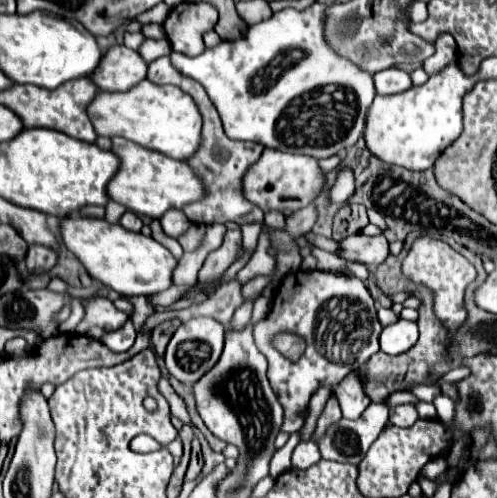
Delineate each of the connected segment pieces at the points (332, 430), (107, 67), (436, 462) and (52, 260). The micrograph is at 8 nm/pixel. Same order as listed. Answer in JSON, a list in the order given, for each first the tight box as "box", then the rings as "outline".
[{"box":[317,403,389,465],"outline":[[[371,403],[359,419],[339,419],[329,425],[323,439],[317,441],[323,459],[359,465],[371,443],[387,425],[389,409],[383,403]]]},{"box":[87,45,147,91],"outline":[[[125,45],[109,47],[97,69],[87,75],[101,91],[127,91],[147,75],[147,63],[141,55]]]},{"box":[421,457,447,479],"outline":[[[443,457],[431,459],[431,463],[427,463],[427,467],[423,467],[421,475],[429,477],[429,479],[437,479],[437,475],[441,475],[447,469],[447,461]]]},{"box":[25,245,57,271],"outline":[[[29,245],[25,263],[29,271],[49,271],[57,263],[57,253],[43,245]]]}]

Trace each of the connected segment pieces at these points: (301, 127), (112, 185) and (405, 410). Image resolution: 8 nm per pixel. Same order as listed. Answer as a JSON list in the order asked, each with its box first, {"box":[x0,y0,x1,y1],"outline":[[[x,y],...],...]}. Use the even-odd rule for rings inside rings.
[{"box":[169,3,375,159],"outline":[[[313,3],[305,11],[283,9],[271,19],[249,27],[247,35],[241,39],[223,41],[213,49],[205,49],[197,57],[187,57],[173,51],[169,59],[181,75],[191,77],[205,87],[209,99],[219,111],[229,139],[255,141],[263,147],[291,153],[305,151],[305,155],[325,159],[353,147],[363,135],[367,107],[375,97],[375,87],[369,73],[359,71],[359,67],[353,67],[353,63],[347,63],[347,59],[339,59],[339,55],[327,47],[321,27],[323,13],[325,5],[321,3]],[[293,49],[303,51],[303,57],[289,67],[287,53]]]},{"box":[107,137,203,219],"outline":[[[113,137],[111,143],[111,151],[119,157],[119,169],[109,181],[107,195],[133,213],[159,219],[165,211],[173,207],[181,209],[183,205],[203,197],[203,183],[199,183],[199,177],[183,161],[171,159],[151,149],[143,149],[123,137]]]},{"box":[389,405,419,427],"outline":[[[397,405],[391,409],[391,415],[389,415],[389,423],[397,427],[411,427],[417,419],[419,415],[413,405]]]}]

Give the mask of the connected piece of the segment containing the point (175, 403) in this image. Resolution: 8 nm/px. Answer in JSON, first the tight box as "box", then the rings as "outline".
{"box":[159,379,191,425],"outline":[[[161,379],[161,381],[159,381],[159,391],[161,391],[161,393],[165,395],[165,399],[169,401],[171,413],[173,413],[175,417],[179,417],[183,423],[191,425],[191,419],[189,419],[189,413],[187,413],[187,405],[185,405],[185,401],[175,393],[175,389],[169,385],[167,379]]]}

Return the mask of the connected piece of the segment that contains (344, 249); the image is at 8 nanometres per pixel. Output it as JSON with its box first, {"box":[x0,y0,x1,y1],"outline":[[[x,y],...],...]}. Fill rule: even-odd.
{"box":[337,233,389,267],"outline":[[[361,233],[351,235],[347,239],[341,239],[337,245],[337,257],[345,261],[357,261],[369,267],[377,267],[389,257],[389,243],[383,233],[377,237],[367,237]]]}

